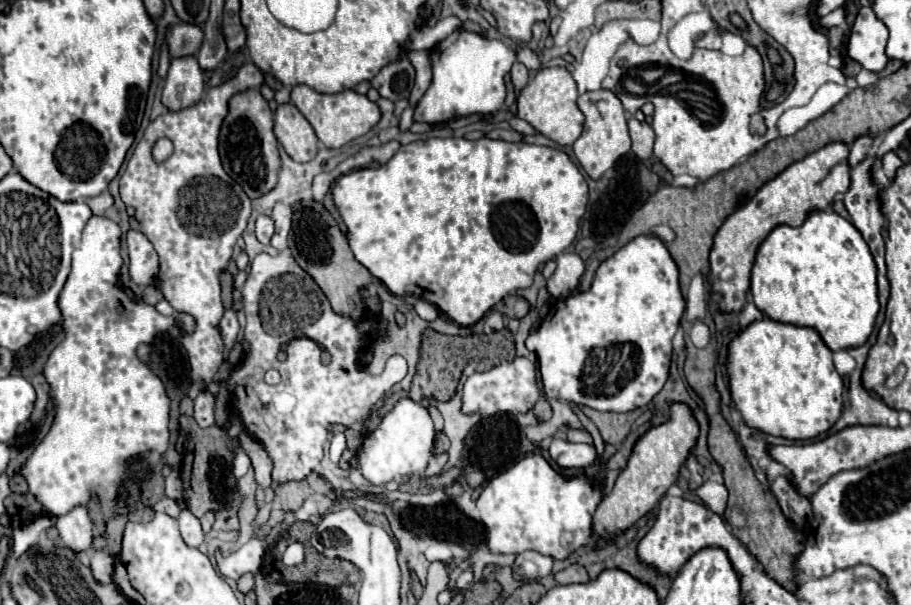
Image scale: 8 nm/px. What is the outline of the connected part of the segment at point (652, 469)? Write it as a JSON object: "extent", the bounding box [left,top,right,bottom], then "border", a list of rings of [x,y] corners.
{"extent":[593,402,699,542],"border":[[[673,402],[669,406],[667,422],[651,426],[633,446],[625,470],[619,474],[611,494],[603,498],[603,502],[595,512],[593,532],[601,536],[605,542],[605,538],[613,536],[613,532],[631,528],[641,516],[651,512],[657,506],[657,502],[667,494],[667,490],[673,484],[677,484],[683,464],[697,446],[697,438],[699,438],[699,422],[695,420],[693,410],[685,402]]]}

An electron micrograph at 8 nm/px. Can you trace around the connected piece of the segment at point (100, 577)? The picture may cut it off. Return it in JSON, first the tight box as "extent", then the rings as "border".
{"extent":[91,552,113,584],"border":[[[97,552],[91,560],[91,572],[95,582],[109,584],[113,578],[113,558],[107,556],[107,552]]]}

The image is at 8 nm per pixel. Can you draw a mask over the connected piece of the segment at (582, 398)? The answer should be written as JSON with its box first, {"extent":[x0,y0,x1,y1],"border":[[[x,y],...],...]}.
{"extent":[526,236,685,412],"border":[[[655,236],[633,238],[601,262],[587,292],[559,300],[555,312],[526,339],[526,347],[535,352],[539,360],[545,396],[603,412],[629,412],[649,404],[667,380],[673,350],[671,340],[679,328],[683,310],[685,302],[679,290],[679,272],[665,244]]]}

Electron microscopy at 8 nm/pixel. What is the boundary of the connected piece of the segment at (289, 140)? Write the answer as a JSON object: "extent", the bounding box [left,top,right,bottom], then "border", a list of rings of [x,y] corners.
{"extent":[273,102,319,162],"border":[[[291,102],[277,106],[273,132],[295,162],[309,162],[315,158],[319,140],[315,138],[311,124]]]}

